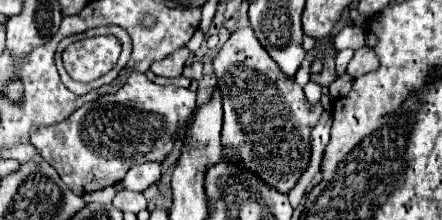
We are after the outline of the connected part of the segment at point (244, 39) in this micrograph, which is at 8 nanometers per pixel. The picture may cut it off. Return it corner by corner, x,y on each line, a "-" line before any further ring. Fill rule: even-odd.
250,26
240,28
230,36
214,58
214,72
224,104
222,148
234,150
234,156
226,160
256,174
262,182
278,188
278,192
288,194
308,168
312,152
310,132
324,112
322,104
308,106
304,90
294,78
280,72
278,64
262,48

